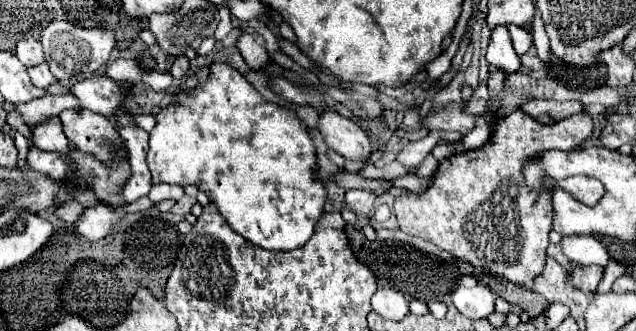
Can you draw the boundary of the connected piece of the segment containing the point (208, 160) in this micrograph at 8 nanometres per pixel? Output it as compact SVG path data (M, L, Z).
M212 63L206 81L200 81L184 99L174 101L156 115L146 161L154 185L196 185L210 197L238 235L262 249L292 251L304 245L312 237L314 225L324 211L326 187L316 171L316 147L308 127L300 123L294 111L278 103L262 101L262 95L226 63Z

